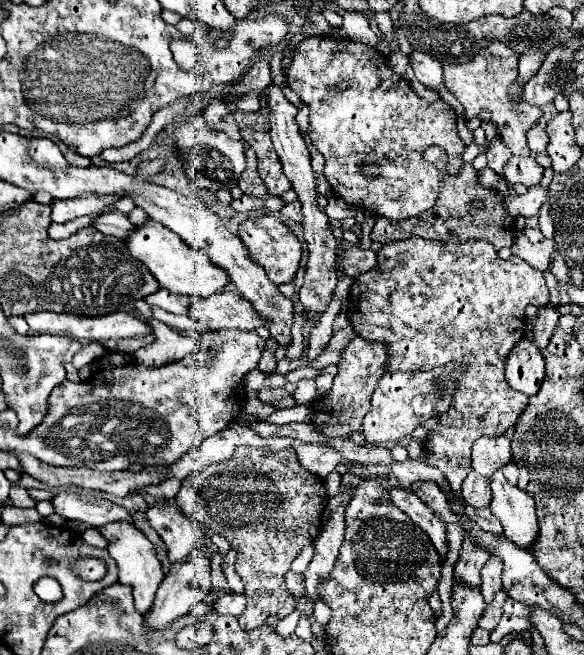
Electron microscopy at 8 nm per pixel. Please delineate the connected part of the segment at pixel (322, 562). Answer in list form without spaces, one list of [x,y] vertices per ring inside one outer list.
[[[344,502],[344,506],[340,506],[336,512],[332,512],[330,522],[320,528],[320,534],[318,534],[318,538],[316,538],[316,542],[314,542],[314,558],[310,560],[310,564],[308,564],[306,572],[304,572],[304,576],[306,576],[306,580],[304,580],[306,596],[308,596],[312,602],[320,600],[320,582],[326,582],[328,576],[332,576],[334,560],[336,560],[336,556],[338,556],[338,548],[340,548],[342,542],[344,542],[344,508],[346,508],[346,504],[348,504],[348,502]]]

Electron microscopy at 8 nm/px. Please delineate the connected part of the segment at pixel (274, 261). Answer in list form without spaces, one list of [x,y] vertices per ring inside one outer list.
[[[252,210],[256,216],[253,220],[249,219],[246,222],[239,224],[237,231],[231,231],[232,234],[240,236],[240,240],[246,244],[248,252],[252,254],[252,260],[256,264],[260,264],[268,278],[280,286],[280,284],[286,284],[286,282],[292,282],[294,276],[296,276],[296,270],[298,270],[298,264],[300,264],[300,258],[302,258],[302,248],[300,248],[300,240],[294,236],[294,232],[282,224],[278,220],[279,212],[268,212],[268,210]]]

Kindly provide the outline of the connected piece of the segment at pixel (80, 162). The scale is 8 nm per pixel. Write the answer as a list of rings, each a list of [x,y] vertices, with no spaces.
[[[56,139],[55,143],[58,144],[58,148],[62,150],[62,154],[64,154],[64,158],[66,158],[66,162],[70,164],[70,166],[90,166],[92,162],[90,162],[90,158],[84,158],[84,156],[80,156],[80,154],[76,154],[74,150],[70,150],[64,142]]]

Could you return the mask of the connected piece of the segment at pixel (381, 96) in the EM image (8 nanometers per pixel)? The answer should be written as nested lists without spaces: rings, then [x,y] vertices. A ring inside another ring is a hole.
[[[310,36],[306,38],[294,52],[292,52],[292,62],[288,66],[288,84],[290,88],[304,100],[304,104],[310,108],[310,138],[312,138],[312,144],[316,146],[316,150],[324,156],[326,160],[326,166],[324,166],[324,176],[328,180],[328,184],[332,186],[332,190],[350,206],[358,206],[358,208],[364,208],[366,212],[372,212],[372,214],[380,214],[380,216],[386,216],[390,220],[402,220],[402,218],[410,218],[410,216],[416,216],[424,210],[428,210],[436,196],[438,196],[438,170],[434,166],[428,166],[426,160],[422,158],[422,152],[428,148],[428,146],[442,146],[448,154],[448,172],[450,174],[456,174],[460,168],[462,168],[462,160],[460,160],[460,154],[462,150],[466,148],[464,142],[460,140],[458,136],[458,128],[456,128],[456,116],[448,110],[448,104],[438,100],[438,102],[426,102],[422,100],[412,88],[410,84],[400,78],[396,72],[390,70],[390,66],[386,64],[386,58],[372,46],[368,44],[362,44],[362,42],[354,42],[354,40],[348,40],[348,38],[334,38],[334,36]],[[366,162],[374,162],[374,164],[380,164],[380,174],[376,178],[368,178],[362,174],[362,166]]]

